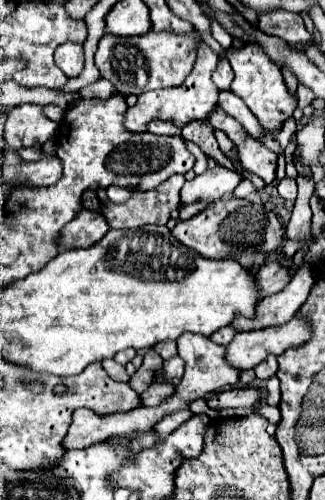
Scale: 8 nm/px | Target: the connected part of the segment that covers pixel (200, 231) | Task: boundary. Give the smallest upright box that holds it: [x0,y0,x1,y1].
[172,199,284,271]

